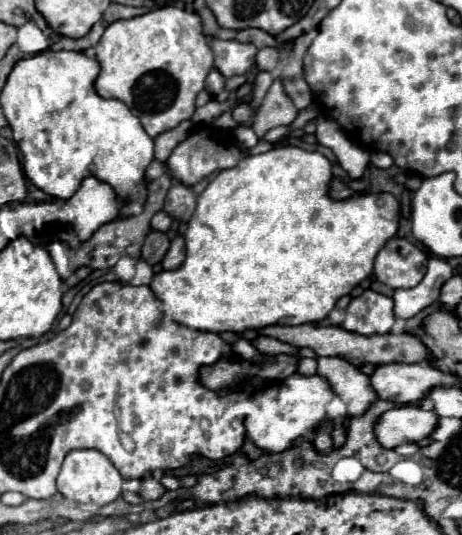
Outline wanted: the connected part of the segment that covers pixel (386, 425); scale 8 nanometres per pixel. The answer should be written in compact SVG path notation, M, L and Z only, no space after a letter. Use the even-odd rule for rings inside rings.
M400 406L388 410L378 418L376 438L386 448L396 448L400 444L414 444L432 436L438 426L438 414L432 410L422 410L420 406Z

